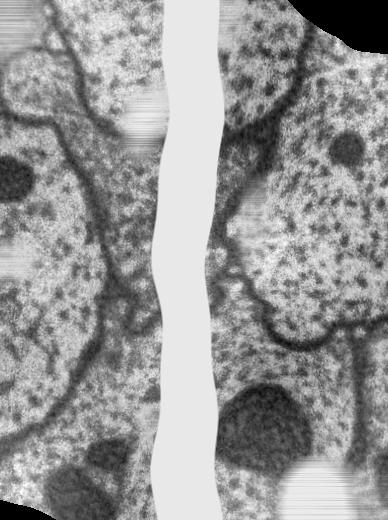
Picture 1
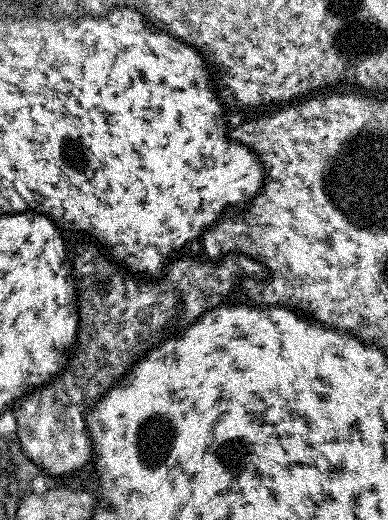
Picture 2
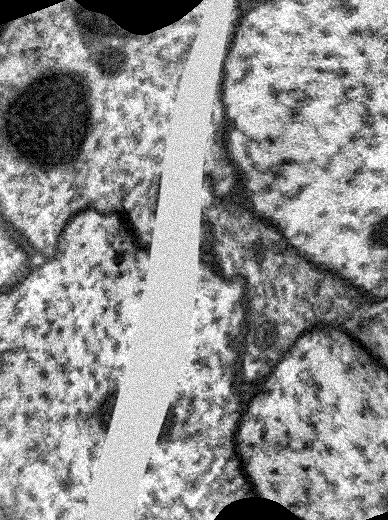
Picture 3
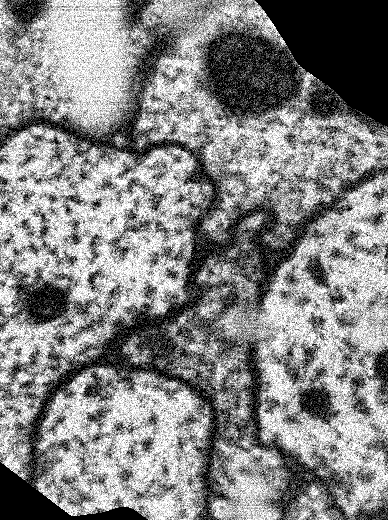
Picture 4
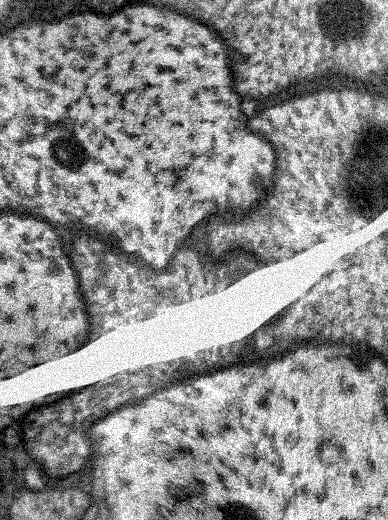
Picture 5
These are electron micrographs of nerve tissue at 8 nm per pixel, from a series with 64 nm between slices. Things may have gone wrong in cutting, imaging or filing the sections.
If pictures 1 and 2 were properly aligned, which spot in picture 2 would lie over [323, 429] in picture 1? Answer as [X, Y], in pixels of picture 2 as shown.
[333, 122]

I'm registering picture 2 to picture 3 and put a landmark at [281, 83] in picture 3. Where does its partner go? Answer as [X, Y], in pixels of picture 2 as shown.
[340, 394]

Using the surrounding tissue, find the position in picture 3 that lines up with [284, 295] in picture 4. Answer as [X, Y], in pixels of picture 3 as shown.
[285, 198]

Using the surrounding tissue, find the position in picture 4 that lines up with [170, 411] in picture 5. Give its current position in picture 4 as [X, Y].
[282, 365]

